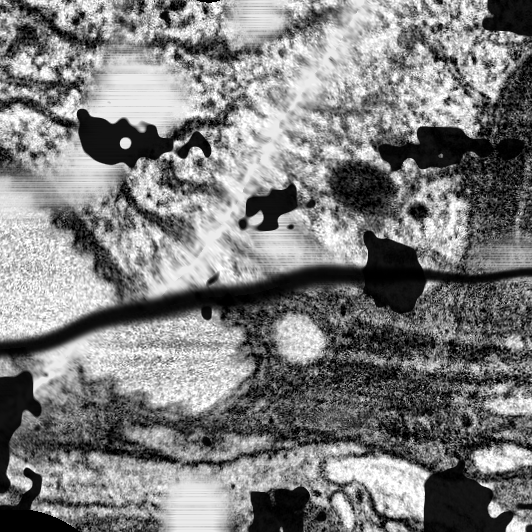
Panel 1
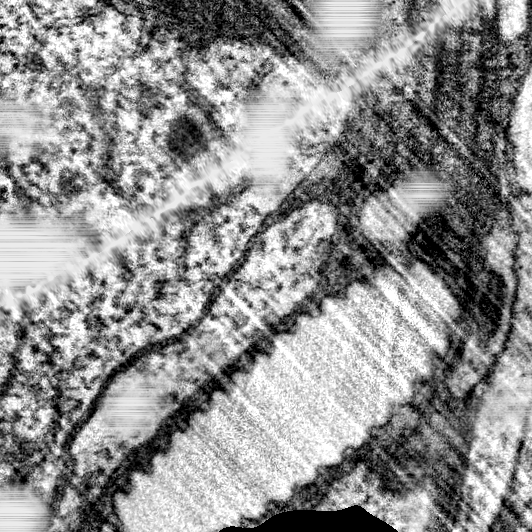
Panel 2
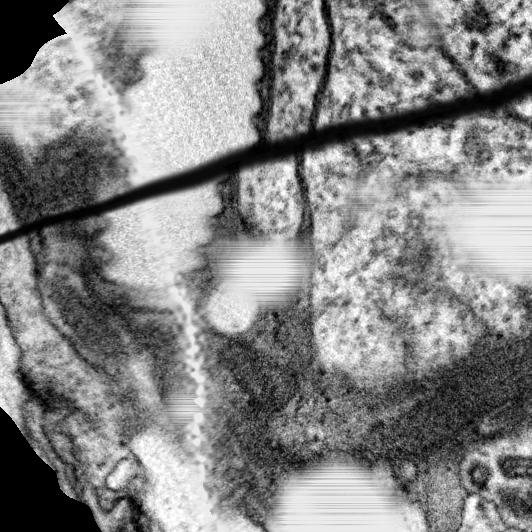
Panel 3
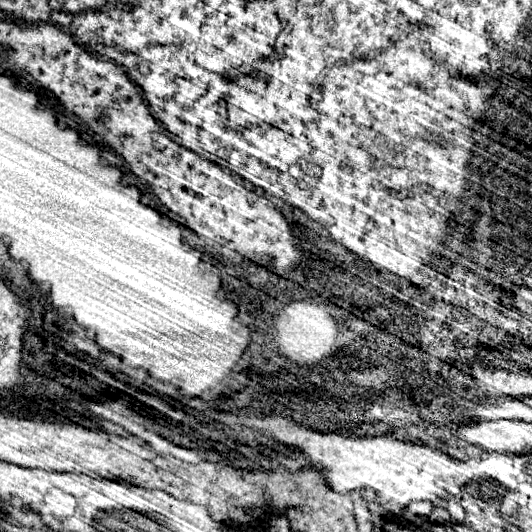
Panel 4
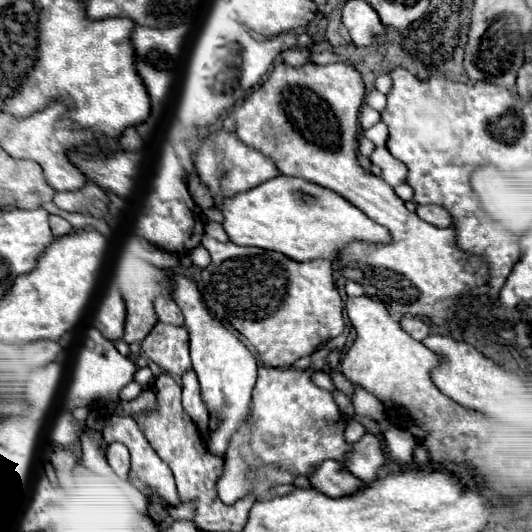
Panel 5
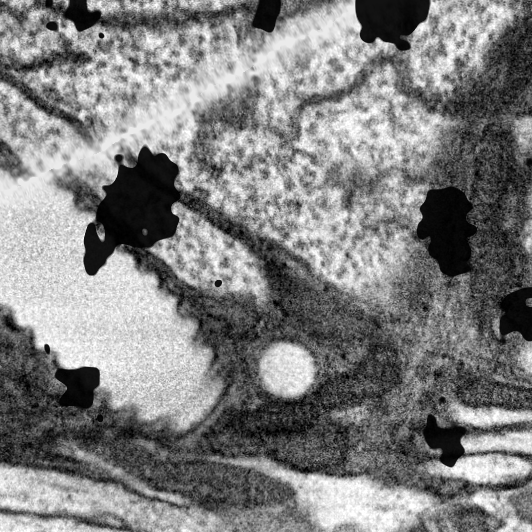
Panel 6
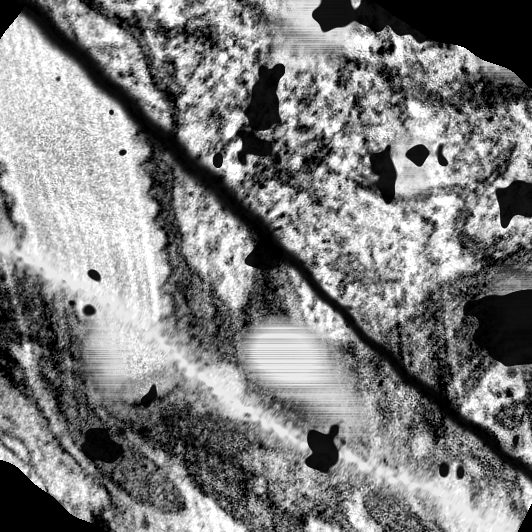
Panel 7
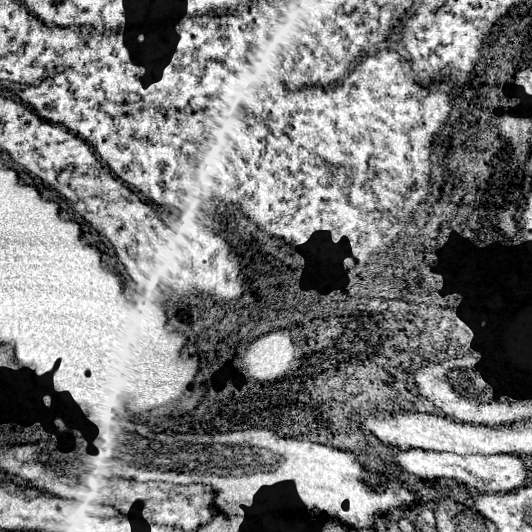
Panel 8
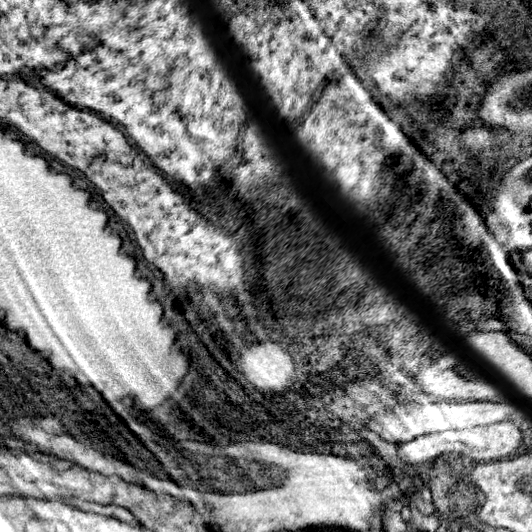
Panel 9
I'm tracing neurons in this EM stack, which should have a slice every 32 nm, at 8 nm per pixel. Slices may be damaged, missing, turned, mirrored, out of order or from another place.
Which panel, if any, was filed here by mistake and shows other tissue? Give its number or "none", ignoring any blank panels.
5

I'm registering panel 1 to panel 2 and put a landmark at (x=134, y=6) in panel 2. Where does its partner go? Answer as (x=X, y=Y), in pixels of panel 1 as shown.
(x=482, y=126)

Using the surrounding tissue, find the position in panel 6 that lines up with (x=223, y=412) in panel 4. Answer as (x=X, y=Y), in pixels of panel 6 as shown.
(x=207, y=452)

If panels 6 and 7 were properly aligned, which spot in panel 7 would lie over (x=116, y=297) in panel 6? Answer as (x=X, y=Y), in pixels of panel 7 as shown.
(x=118, y=236)

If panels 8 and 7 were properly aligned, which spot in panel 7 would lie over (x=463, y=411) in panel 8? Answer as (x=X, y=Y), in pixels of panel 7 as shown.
(x=363, y=525)

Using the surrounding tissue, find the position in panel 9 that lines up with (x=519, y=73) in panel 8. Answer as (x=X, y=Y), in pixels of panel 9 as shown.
(x=492, y=94)

